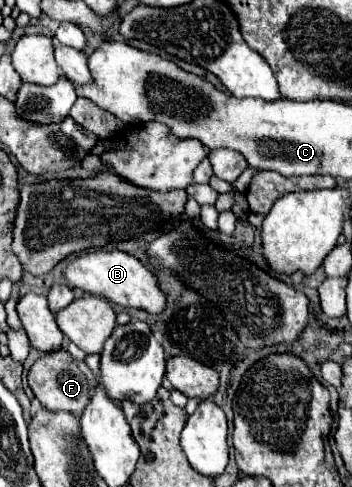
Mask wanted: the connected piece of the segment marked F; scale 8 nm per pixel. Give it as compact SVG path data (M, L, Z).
M60 348L44 354L40 360L34 362L34 366L28 372L28 384L34 396L40 400L40 404L46 406L48 410L66 410L72 412L76 418L80 418L84 408L92 400L98 382L84 360L74 360L64 348Z

